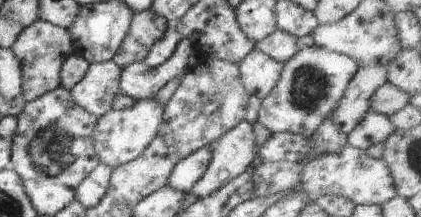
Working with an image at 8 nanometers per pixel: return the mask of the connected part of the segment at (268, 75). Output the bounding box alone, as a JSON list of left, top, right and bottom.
[239,50,282,98]

